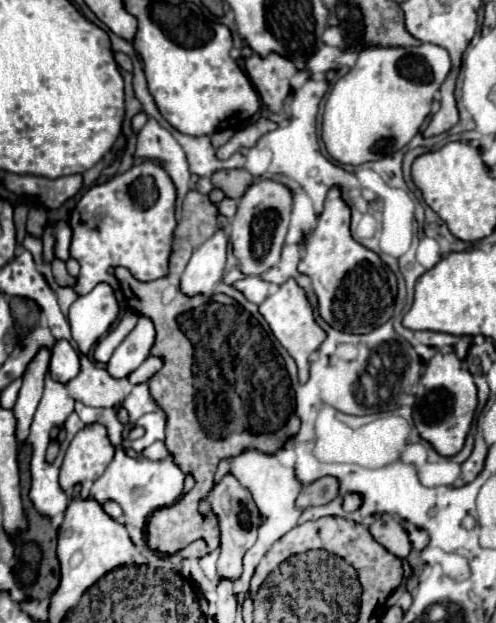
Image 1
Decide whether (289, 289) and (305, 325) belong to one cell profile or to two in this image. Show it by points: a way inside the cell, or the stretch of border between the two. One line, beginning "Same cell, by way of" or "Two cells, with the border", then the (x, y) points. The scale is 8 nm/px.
Same cell, by way of (299, 308)

